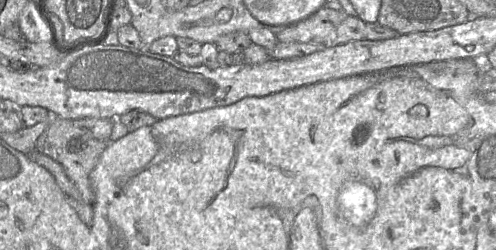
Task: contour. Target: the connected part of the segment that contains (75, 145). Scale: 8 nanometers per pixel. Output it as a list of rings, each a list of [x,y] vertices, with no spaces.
[[[52,117],[48,128],[39,136],[35,150],[58,162],[68,177],[76,185],[82,201],[94,203],[94,192],[90,183],[90,174],[98,164],[100,157],[111,141],[100,141],[90,137],[74,125],[73,120]]]

